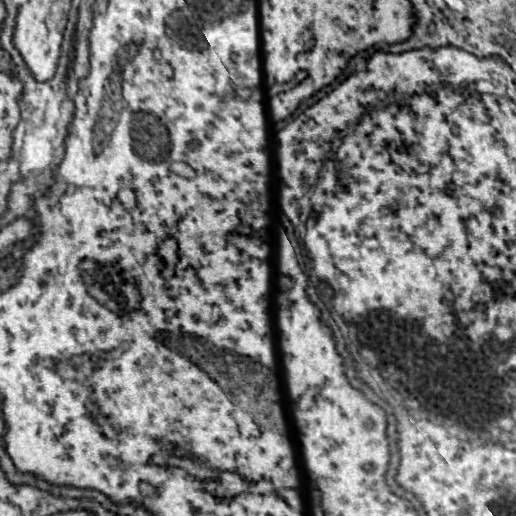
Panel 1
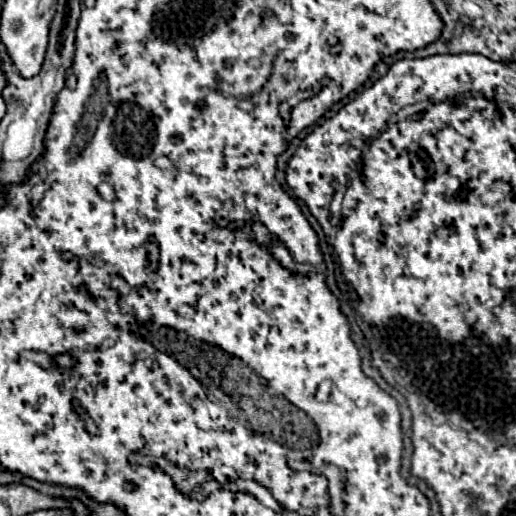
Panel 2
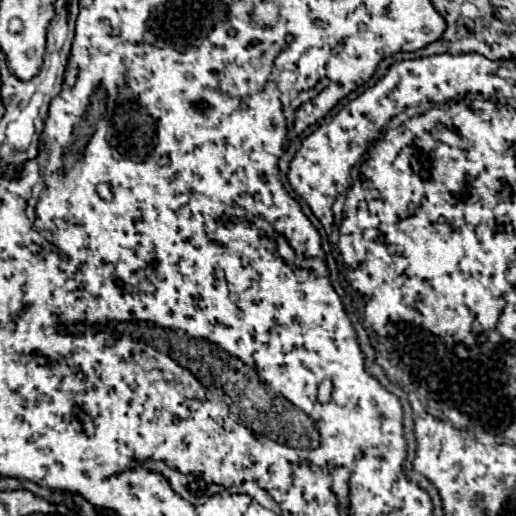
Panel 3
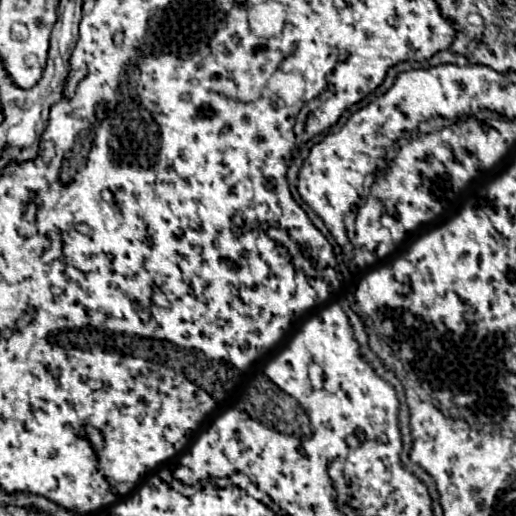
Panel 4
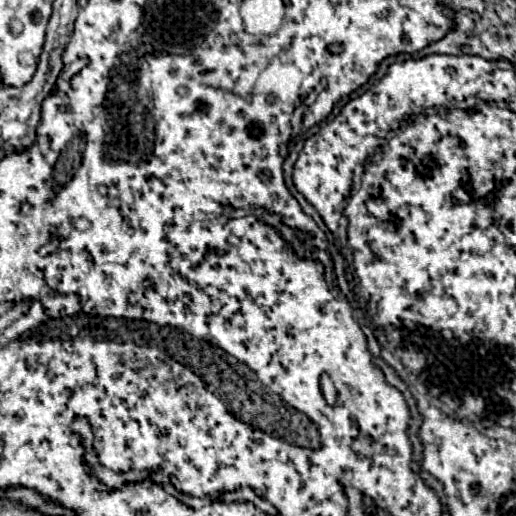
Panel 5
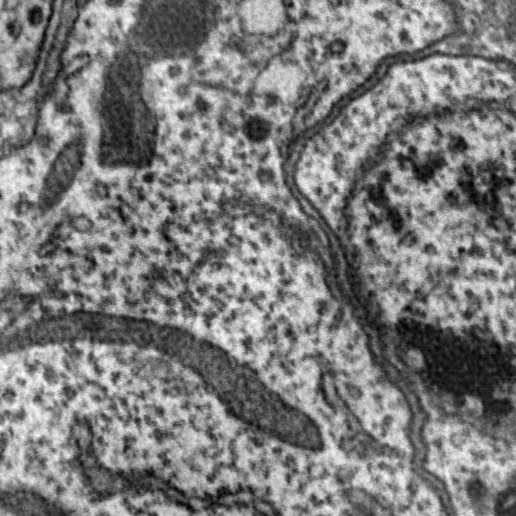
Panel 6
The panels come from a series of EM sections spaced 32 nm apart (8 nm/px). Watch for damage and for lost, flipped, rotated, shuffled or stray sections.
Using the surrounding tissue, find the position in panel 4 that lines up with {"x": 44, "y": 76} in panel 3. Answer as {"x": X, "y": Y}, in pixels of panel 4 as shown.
{"x": 48, "y": 81}

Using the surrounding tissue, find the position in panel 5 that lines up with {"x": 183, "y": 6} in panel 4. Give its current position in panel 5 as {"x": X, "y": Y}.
{"x": 180, "y": 2}

